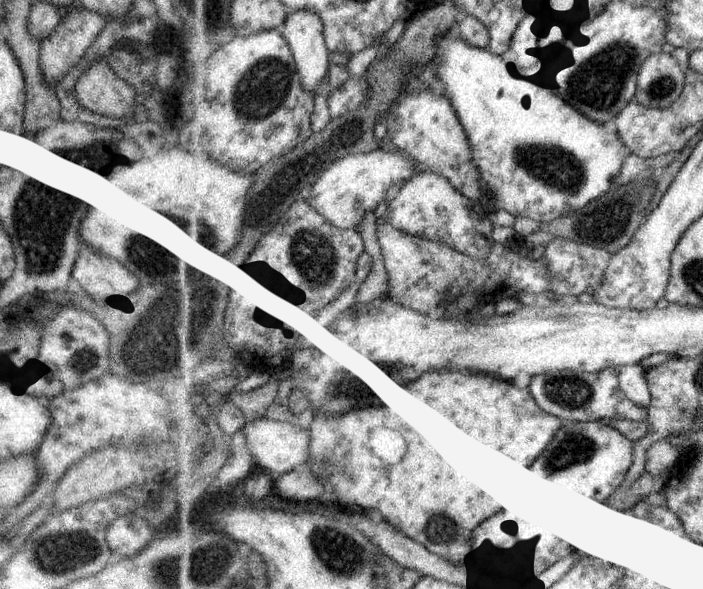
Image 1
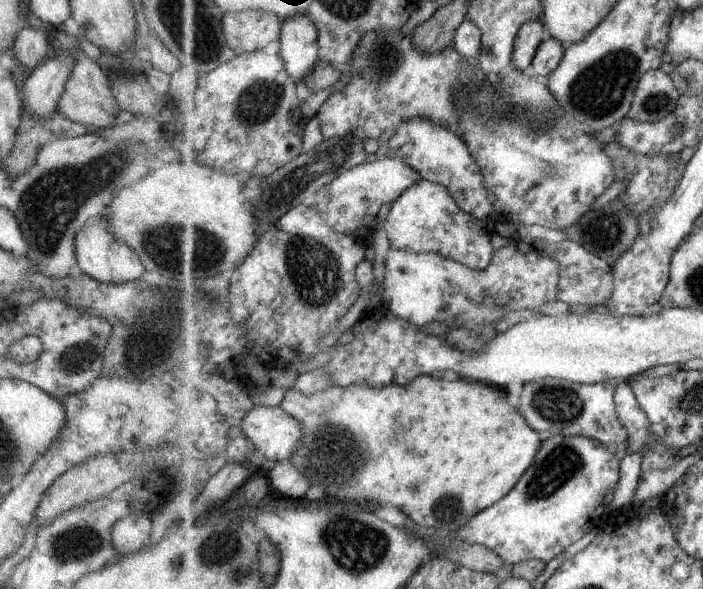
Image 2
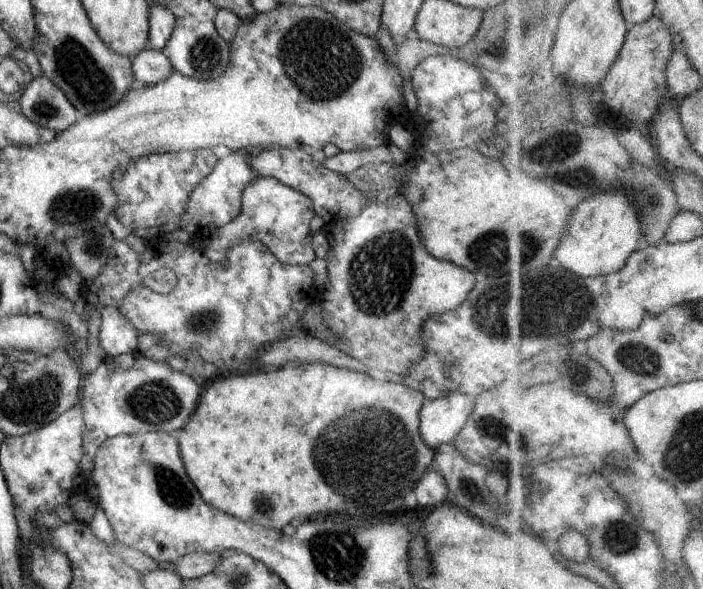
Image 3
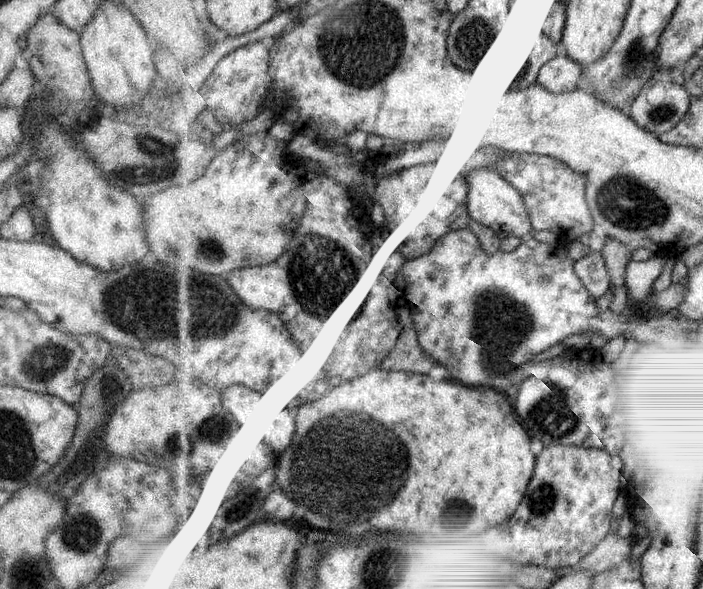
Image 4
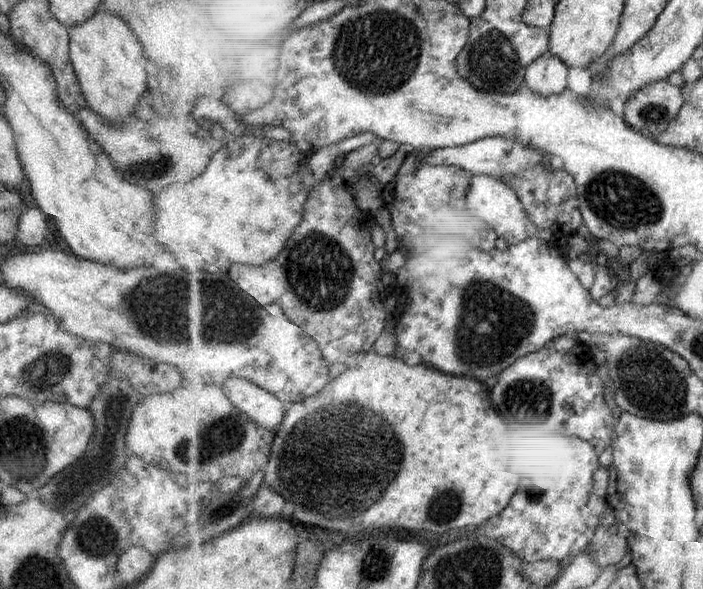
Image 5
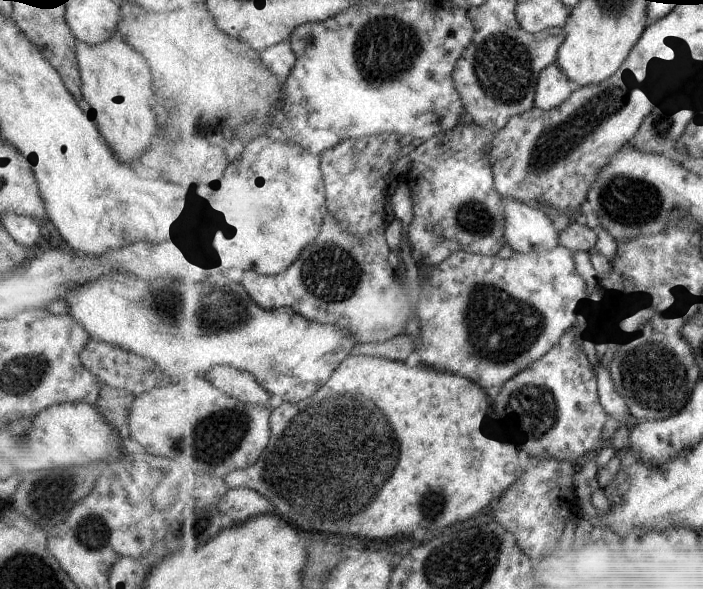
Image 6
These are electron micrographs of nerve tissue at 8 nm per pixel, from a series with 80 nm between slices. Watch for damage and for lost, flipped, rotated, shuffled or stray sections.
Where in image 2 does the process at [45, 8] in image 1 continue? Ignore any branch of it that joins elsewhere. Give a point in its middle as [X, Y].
[32, 45]

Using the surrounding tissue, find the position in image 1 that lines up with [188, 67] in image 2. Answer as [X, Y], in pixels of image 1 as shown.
[199, 48]

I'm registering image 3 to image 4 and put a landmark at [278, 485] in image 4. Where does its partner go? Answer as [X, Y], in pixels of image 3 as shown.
[437, 475]

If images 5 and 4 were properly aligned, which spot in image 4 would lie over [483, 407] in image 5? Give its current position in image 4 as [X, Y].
[504, 421]

